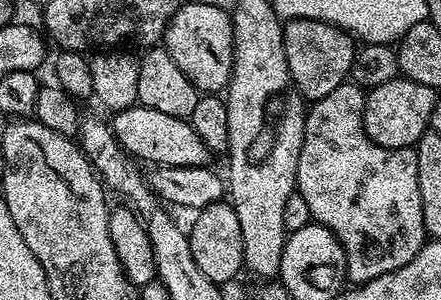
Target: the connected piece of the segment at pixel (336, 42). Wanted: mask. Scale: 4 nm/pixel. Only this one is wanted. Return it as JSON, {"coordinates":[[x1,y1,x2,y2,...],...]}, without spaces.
{"coordinates":[[291,18,284,23,285,28,285,51,287,52,287,66,291,68,291,76,295,88,301,93,301,97,310,103,318,102,323,96,328,96,339,88,350,77,355,61,355,39,346,30,338,26,332,26,319,20,310,18]]}

